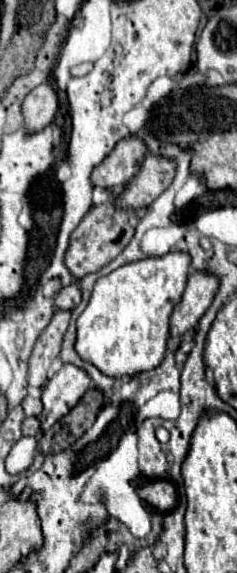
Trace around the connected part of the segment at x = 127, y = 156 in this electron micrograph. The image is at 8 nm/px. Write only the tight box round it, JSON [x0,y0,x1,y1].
[91,137,145,189]

